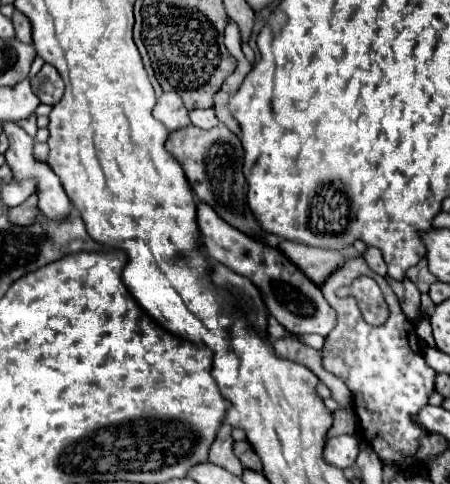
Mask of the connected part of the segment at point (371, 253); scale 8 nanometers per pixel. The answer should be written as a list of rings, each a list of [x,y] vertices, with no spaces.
[[[367,246],[367,250],[363,252],[363,258],[367,260],[367,264],[369,264],[377,274],[381,274],[381,276],[387,274],[387,264],[385,264],[385,260],[383,260],[383,254],[381,254],[375,246]]]

